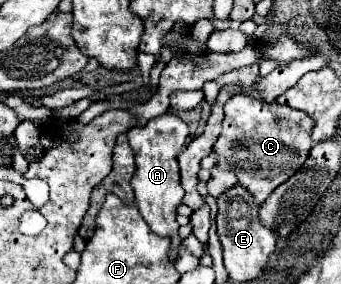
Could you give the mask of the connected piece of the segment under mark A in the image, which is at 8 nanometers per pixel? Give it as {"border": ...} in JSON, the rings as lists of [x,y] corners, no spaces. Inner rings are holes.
{"border":[[[167,112],[161,118],[149,120],[141,128],[137,126],[137,128],[129,130],[127,136],[129,136],[129,144],[135,152],[135,164],[137,164],[135,176],[131,178],[131,188],[135,192],[137,208],[155,234],[171,238],[169,260],[175,262],[179,258],[179,244],[181,244],[181,238],[177,234],[179,224],[177,224],[175,216],[177,216],[177,206],[181,204],[183,194],[185,194],[185,190],[181,188],[177,154],[183,150],[183,144],[189,136],[189,128],[179,116],[173,116],[171,112]]]}

